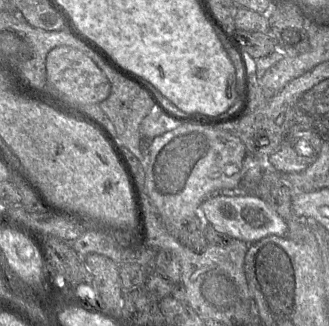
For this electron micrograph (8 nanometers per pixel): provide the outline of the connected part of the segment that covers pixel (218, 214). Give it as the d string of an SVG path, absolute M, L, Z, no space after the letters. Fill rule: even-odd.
M216 193L200 206L202 220L230 238L253 244L268 236L285 237L288 225L264 200L254 193Z

